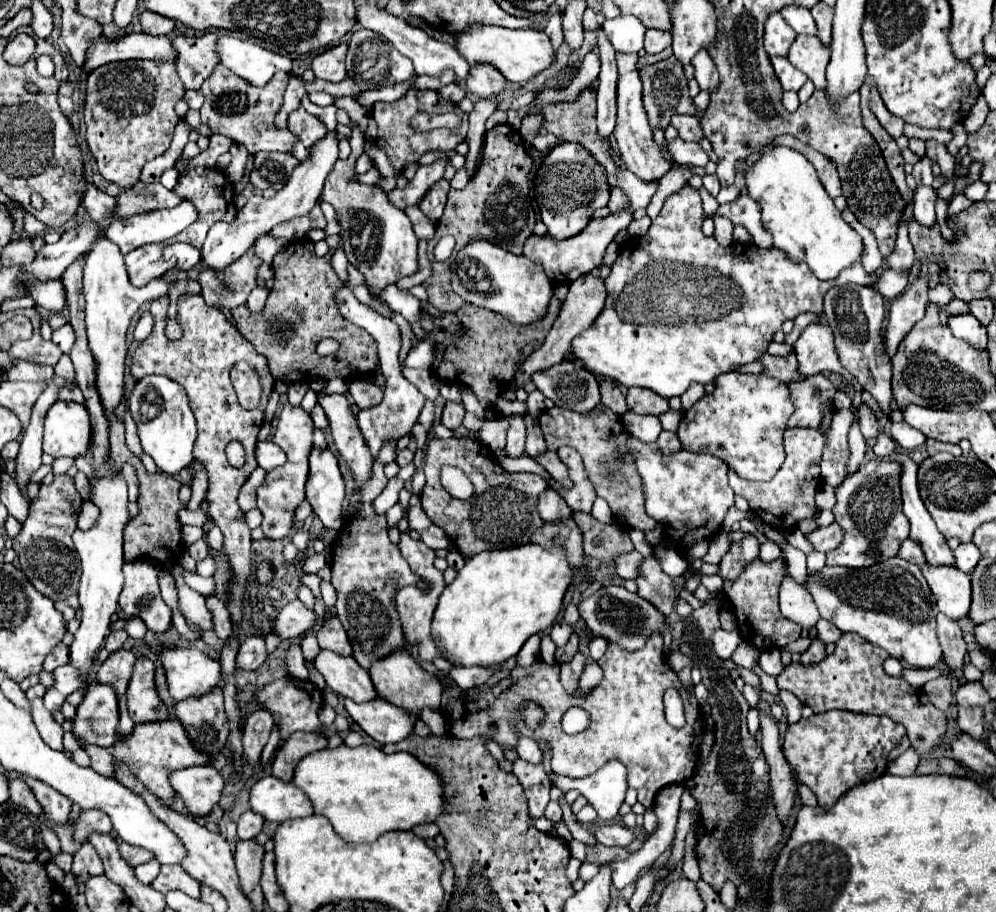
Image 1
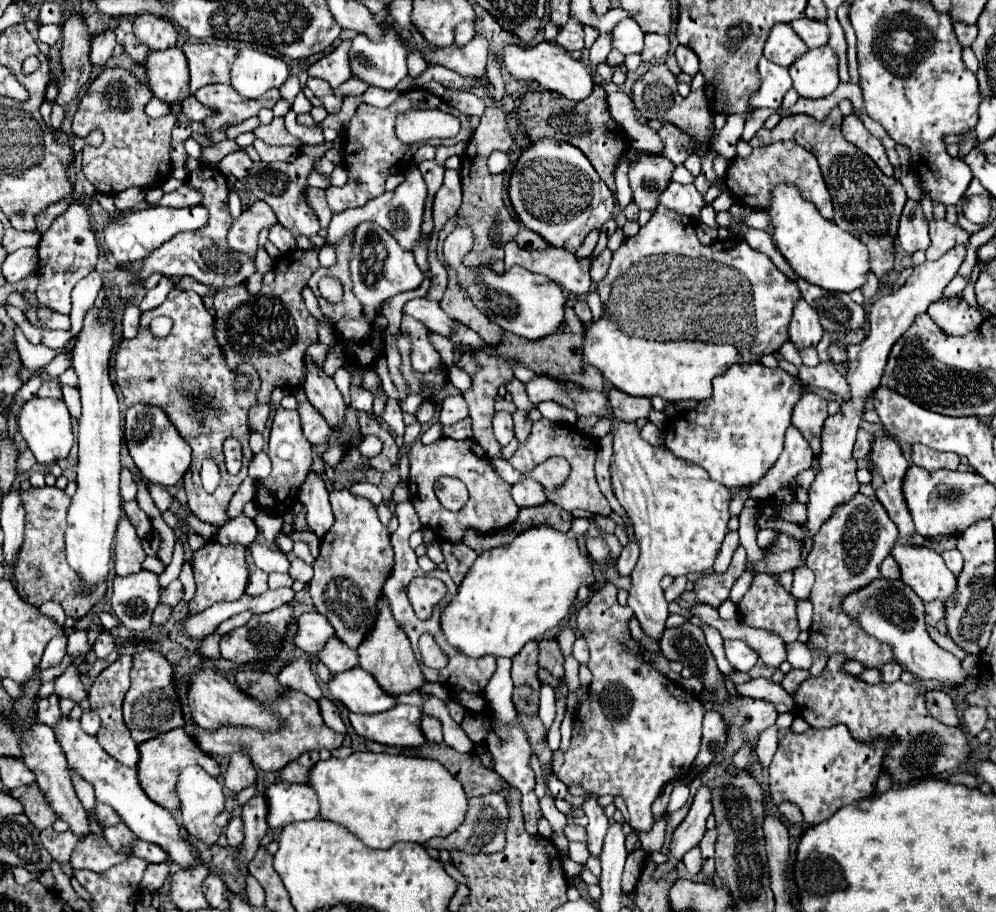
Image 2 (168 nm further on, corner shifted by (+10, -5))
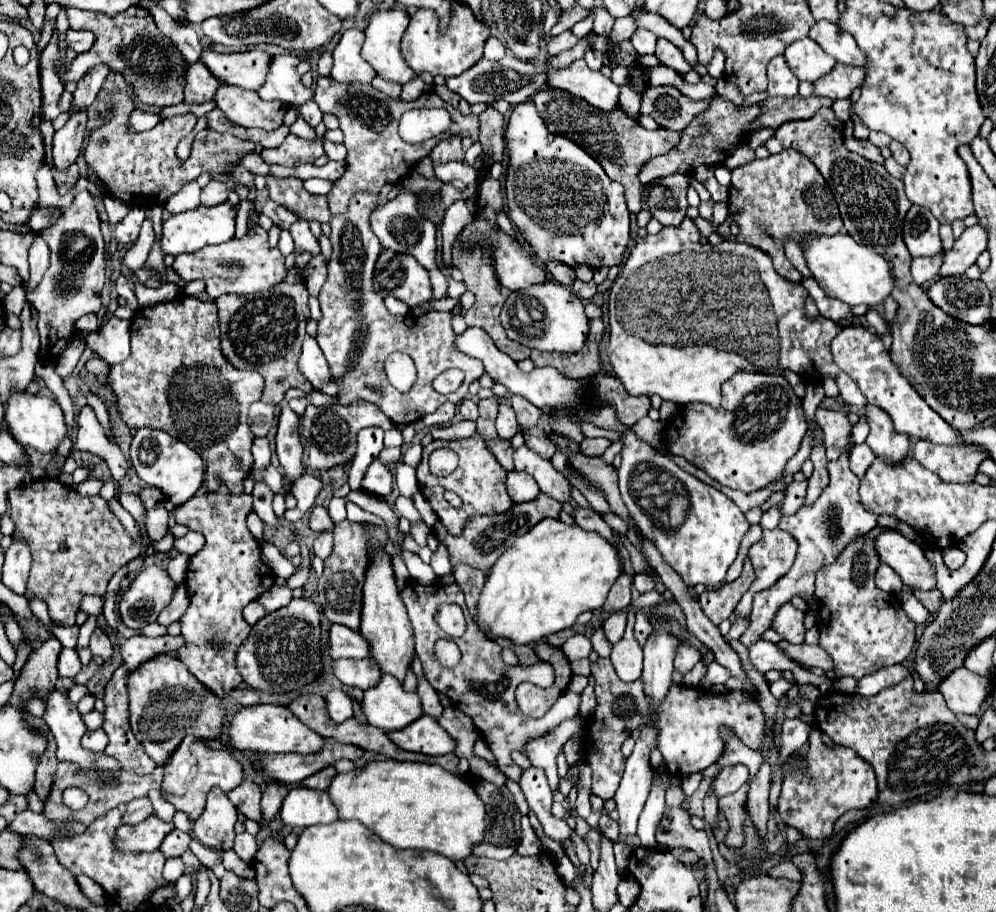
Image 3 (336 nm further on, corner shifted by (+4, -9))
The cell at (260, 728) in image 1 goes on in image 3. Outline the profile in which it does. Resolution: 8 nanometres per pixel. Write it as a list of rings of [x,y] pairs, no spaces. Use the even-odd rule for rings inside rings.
[[[244,781],[240,783],[234,791],[228,793],[228,799],[236,805],[236,809],[244,815],[244,817],[250,817],[254,821],[258,821],[262,815],[260,815],[260,787],[252,781]]]

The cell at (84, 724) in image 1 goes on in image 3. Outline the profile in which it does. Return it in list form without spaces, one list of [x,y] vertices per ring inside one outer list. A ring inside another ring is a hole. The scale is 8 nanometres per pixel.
[[[94,729],[94,731],[86,731],[86,735],[82,737],[82,747],[92,749],[92,751],[104,751],[106,741],[108,741],[108,737],[106,737],[104,729]]]

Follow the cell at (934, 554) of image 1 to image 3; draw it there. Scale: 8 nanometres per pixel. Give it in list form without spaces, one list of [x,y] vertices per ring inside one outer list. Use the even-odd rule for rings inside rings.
[[[866,407],[866,417],[870,425],[870,435],[866,443],[876,453],[878,459],[888,463],[902,463],[908,455],[908,437],[894,431],[890,417],[880,407]]]

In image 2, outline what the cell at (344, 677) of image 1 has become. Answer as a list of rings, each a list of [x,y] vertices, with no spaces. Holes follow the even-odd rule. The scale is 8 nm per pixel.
[[[360,667],[334,675],[328,689],[332,699],[342,701],[354,713],[382,713],[396,705],[396,697],[386,693],[378,681]]]

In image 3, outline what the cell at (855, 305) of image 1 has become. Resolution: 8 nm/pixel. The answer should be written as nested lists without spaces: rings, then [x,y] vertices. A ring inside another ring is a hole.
[[[804,277],[800,285],[802,285],[802,287],[808,291],[808,295],[814,299],[814,303],[816,303],[816,307],[818,307],[818,311],[820,311],[822,317],[832,319],[832,321],[838,323],[838,325],[852,325],[852,321],[854,321],[856,317],[854,317],[854,313],[850,311],[850,305],[846,305],[846,303],[842,303],[842,301],[838,301],[838,299],[832,299],[832,297],[828,297],[828,295],[824,295],[824,291],[818,287],[818,283],[816,283],[814,277]]]

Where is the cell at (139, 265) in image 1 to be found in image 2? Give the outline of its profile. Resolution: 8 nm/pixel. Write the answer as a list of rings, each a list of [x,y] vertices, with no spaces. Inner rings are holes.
[[[200,167],[196,171],[190,173],[188,177],[188,185],[196,187],[202,191],[204,201],[202,205],[208,207],[210,219],[208,219],[208,227],[200,229],[200,231],[186,231],[176,235],[174,239],[170,239],[168,243],[164,243],[162,247],[158,247],[156,251],[152,251],[152,255],[148,255],[144,259],[144,267],[142,271],[136,271],[136,279],[140,279],[140,275],[150,275],[150,273],[162,273],[166,277],[192,277],[202,285],[208,285],[212,289],[226,289],[226,287],[234,287],[234,285],[242,285],[248,281],[248,277],[252,273],[256,273],[256,257],[248,255],[248,253],[234,253],[228,243],[226,243],[226,235],[228,229],[232,225],[232,215],[228,211],[228,183],[226,177],[220,175],[218,169],[214,167]]]

